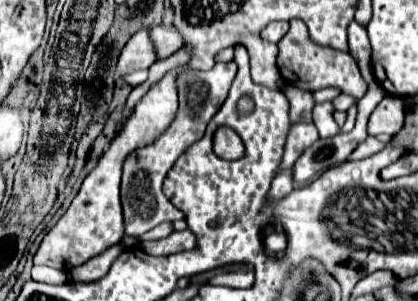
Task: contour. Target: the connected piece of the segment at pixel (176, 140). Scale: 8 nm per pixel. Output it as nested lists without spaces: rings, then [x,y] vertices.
[[[219,62],[211,70],[193,70],[187,68],[177,76],[177,90],[179,90],[179,112],[177,118],[169,124],[169,128],[151,144],[137,150],[137,170],[133,178],[127,182],[125,192],[121,192],[121,204],[123,204],[123,216],[125,216],[125,232],[127,234],[143,234],[151,228],[155,228],[161,222],[173,222],[181,220],[183,212],[177,210],[167,196],[161,192],[163,178],[167,176],[169,168],[175,164],[175,160],[193,144],[197,142],[209,124],[209,120],[217,114],[217,110],[223,106],[225,96],[233,84],[233,78],[237,74],[235,62]]]

